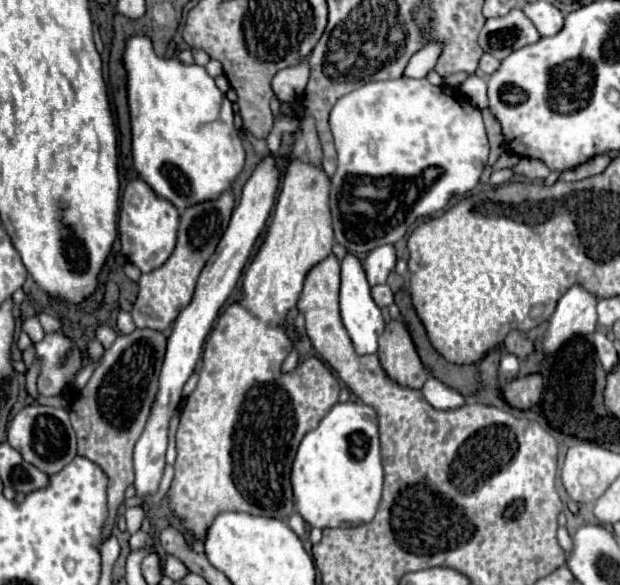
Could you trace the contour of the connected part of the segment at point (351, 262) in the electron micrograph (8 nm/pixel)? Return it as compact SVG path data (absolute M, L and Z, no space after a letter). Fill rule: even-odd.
M346 254L344 262L342 262L342 286L340 286L340 314L342 314L342 322L344 328L348 330L354 348L360 356L366 354L376 354L378 350L378 334L380 330L384 330L384 318L380 308L372 302L370 296L370 284L366 280L366 274L362 270L362 264L356 256Z

